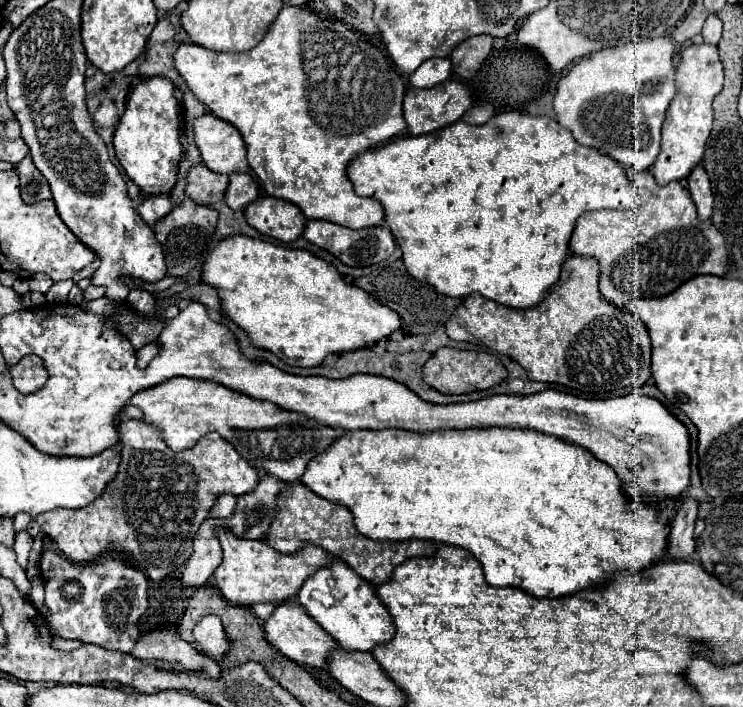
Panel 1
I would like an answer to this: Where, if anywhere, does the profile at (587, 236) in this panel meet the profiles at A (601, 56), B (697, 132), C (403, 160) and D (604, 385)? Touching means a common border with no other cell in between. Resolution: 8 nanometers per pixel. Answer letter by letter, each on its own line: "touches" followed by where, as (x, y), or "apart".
A: touches (636, 169)
B: touches (657, 182)
C: touches (595, 210)
D: touches (598, 279)

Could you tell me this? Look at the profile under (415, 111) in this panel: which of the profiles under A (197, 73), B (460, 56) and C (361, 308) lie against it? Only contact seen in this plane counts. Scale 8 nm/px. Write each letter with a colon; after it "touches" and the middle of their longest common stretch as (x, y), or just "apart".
A: touches (402, 109)
B: touches (458, 78)
C: apart

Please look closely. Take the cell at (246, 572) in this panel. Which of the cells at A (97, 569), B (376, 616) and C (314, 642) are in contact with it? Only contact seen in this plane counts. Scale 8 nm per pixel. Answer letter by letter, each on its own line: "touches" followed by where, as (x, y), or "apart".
A: apart
B: touches (311, 575)
C: touches (285, 601)

